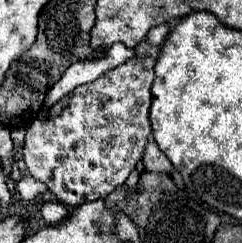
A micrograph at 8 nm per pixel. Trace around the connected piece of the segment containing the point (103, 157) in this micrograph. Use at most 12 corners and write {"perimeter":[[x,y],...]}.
{"perimeter":[[133,56],[33,120],[25,164],[59,202],[123,186],[151,136]]}

